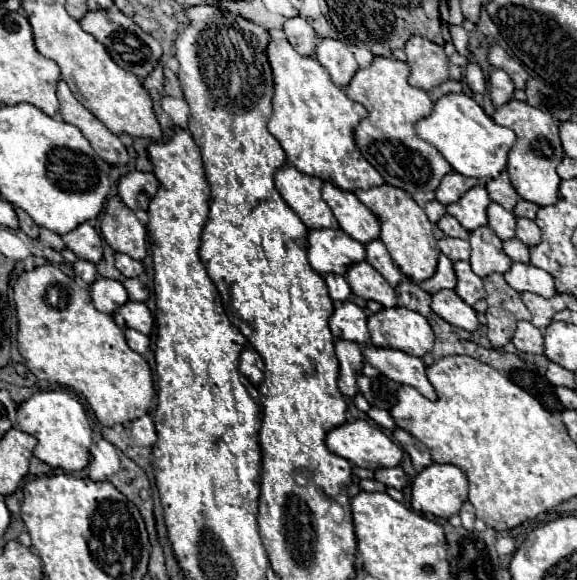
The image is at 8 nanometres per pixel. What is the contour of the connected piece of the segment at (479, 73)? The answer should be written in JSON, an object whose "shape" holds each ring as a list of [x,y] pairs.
{"shape":[[[469,62],[465,68],[465,80],[473,92],[485,92],[485,74],[477,62]]]}

